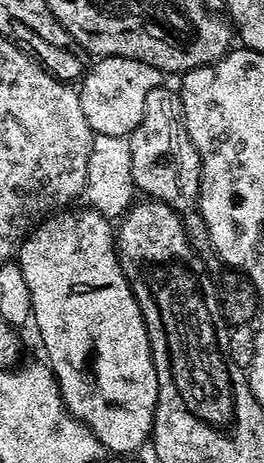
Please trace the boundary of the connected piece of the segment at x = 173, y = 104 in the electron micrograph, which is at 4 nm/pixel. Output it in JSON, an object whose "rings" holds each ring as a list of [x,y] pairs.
{"rings":[[[161,87],[146,95],[142,123],[128,141],[133,183],[145,198],[166,203],[177,211],[191,210],[199,202],[200,156],[186,131],[184,108],[175,88]]]}

